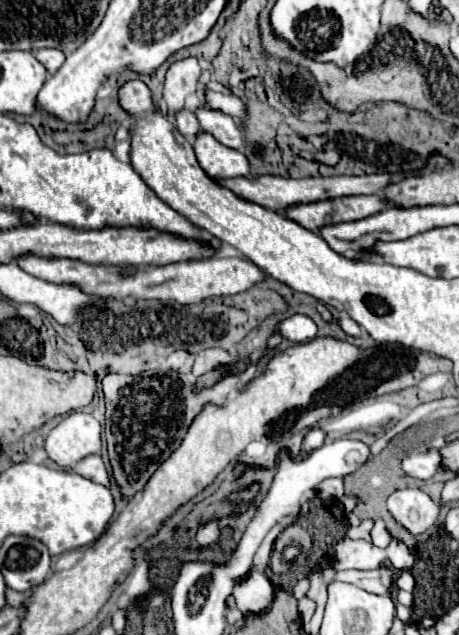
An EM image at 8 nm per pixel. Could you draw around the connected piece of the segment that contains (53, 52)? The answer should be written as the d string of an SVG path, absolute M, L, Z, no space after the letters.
M36 49L32 51L32 55L48 69L50 75L54 75L66 61L66 55L60 49Z

